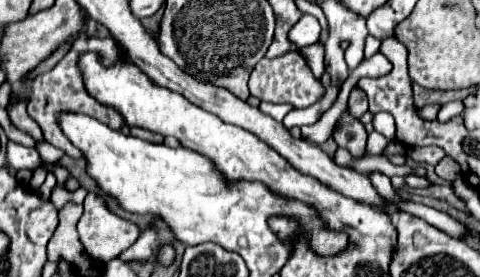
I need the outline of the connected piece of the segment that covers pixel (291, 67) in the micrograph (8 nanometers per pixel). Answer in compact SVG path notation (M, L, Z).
M285 54L281 58L263 58L251 72L249 78L249 90L253 96L257 96L261 102L277 102L277 104L293 104L295 108L305 108L319 100L321 96L321 80L315 80L309 66L305 66L305 60L295 54Z

